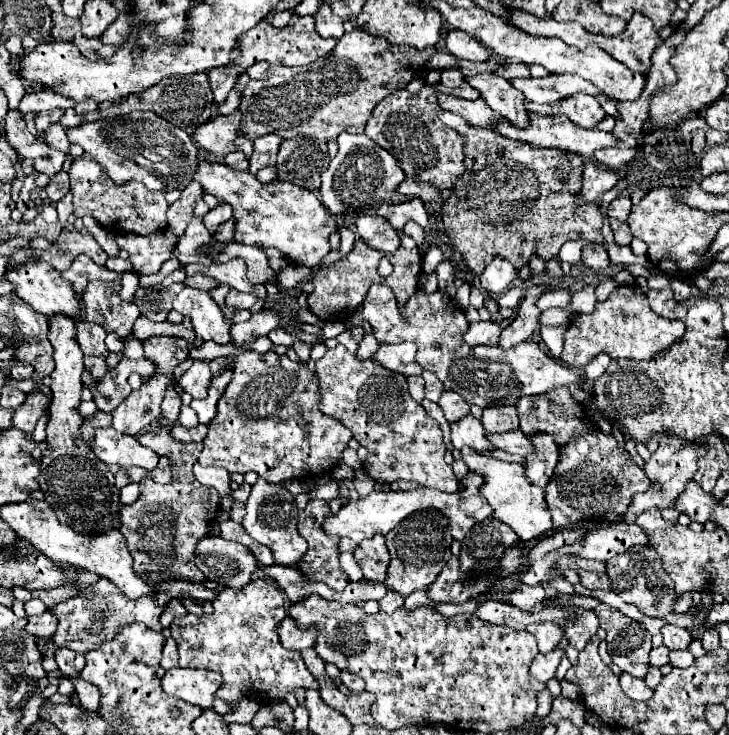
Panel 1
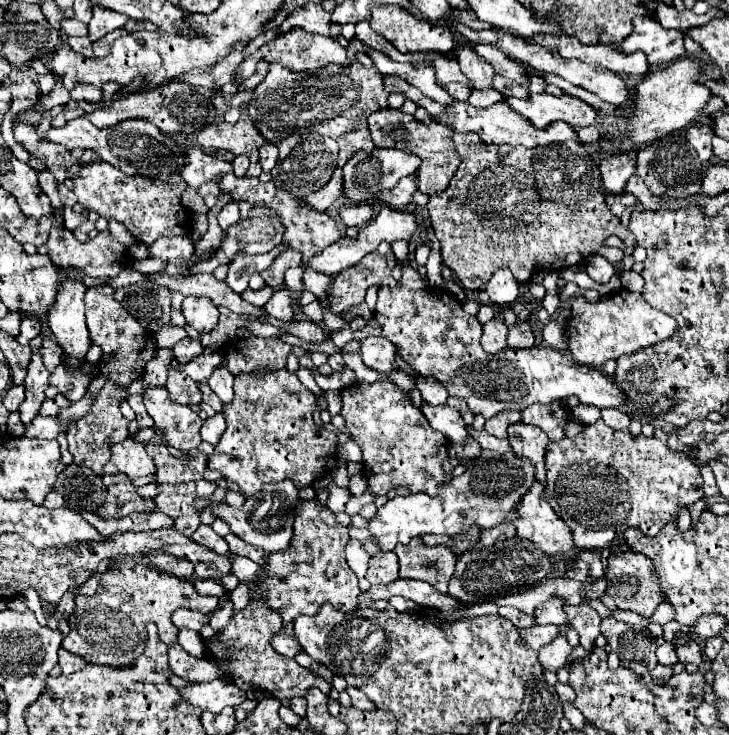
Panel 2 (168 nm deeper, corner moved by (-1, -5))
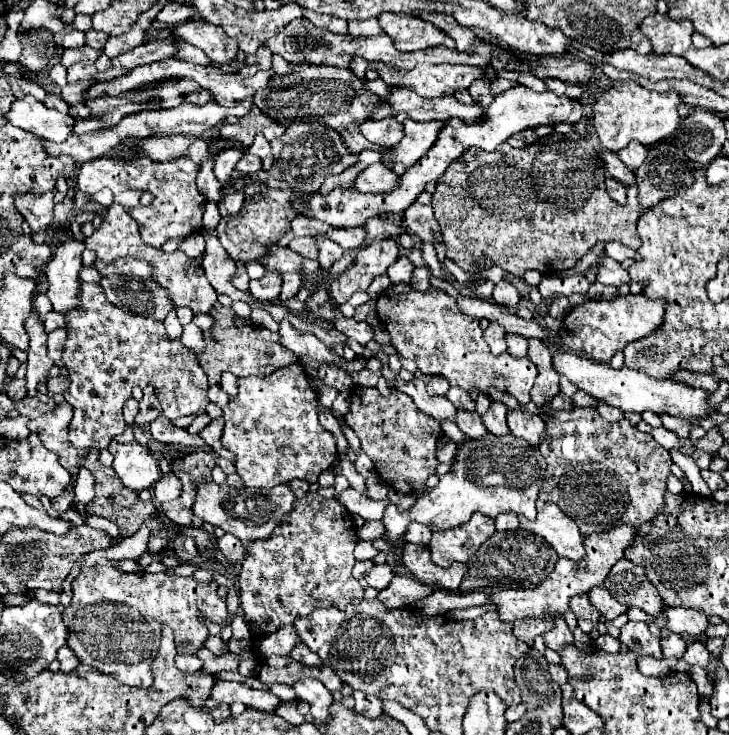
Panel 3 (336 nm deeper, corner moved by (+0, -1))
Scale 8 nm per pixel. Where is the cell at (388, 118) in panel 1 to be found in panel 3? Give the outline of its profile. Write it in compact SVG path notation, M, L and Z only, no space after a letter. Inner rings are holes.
M386 117L380 121L364 121L360 125L360 131L370 143L384 149L392 149L392 145L398 145L400 137L404 137L402 123L398 123L396 117Z

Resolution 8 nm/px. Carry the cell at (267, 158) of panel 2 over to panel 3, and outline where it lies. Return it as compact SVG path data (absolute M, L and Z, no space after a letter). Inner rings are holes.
M256 135L254 143L248 147L248 153L260 157L260 161L264 165L264 171L268 171L272 167L272 149L270 149L270 143L266 141L266 137Z

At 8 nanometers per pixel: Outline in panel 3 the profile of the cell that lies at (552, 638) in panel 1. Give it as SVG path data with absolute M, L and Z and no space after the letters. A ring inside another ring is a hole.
M530 617L528 621L516 621L514 623L514 635L520 641L528 643L528 645L534 643L536 635L542 635L542 633L546 633L550 629L552 629L552 621L548 621L548 619L534 619L534 617Z

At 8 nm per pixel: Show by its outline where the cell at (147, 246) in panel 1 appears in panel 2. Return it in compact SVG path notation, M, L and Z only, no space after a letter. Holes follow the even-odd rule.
M185 235L185 237L161 237L147 249L149 249L149 259L167 261L171 257L191 257L195 251L195 245Z

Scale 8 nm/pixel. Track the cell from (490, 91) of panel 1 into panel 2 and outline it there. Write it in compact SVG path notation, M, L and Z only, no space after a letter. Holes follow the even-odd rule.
M467 45L465 47L459 47L457 49L457 61L459 61L461 73L469 79L469 83L471 83L473 89L479 89L479 91L491 89L489 81L493 81L495 71L471 47L467 47Z

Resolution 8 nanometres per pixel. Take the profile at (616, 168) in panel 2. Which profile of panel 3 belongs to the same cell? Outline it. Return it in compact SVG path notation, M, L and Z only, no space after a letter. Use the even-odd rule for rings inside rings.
M632 141L626 149L618 151L618 157L626 163L628 169L638 169L642 165L642 161L646 159L646 153L648 153L648 147L640 145L638 141Z

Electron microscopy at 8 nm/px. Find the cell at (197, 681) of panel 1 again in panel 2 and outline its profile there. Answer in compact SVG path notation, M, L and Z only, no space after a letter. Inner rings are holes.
M215 679L209 683L189 683L181 689L177 689L185 701L193 707L201 707L211 713L221 713L223 707L239 705L245 701L245 691L239 689L233 681L229 679Z

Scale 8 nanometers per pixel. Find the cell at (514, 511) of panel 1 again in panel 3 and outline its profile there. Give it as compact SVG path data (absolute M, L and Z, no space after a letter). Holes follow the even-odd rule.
M538 499L536 509L538 517L534 521L520 517L520 527L542 535L560 557L568 557L574 561L584 559L584 537L578 531L578 525L564 511L560 511L556 503Z

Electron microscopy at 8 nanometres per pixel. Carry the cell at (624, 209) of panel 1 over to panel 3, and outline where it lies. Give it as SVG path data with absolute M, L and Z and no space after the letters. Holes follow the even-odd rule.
M608 177L606 179L606 191L618 205L626 205L626 187L620 185L620 181Z

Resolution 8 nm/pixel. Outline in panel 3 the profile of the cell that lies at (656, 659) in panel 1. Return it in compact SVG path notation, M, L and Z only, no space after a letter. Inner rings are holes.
M668 635L666 639L662 639L662 653L664 657L682 657L686 649L686 641L680 635Z

